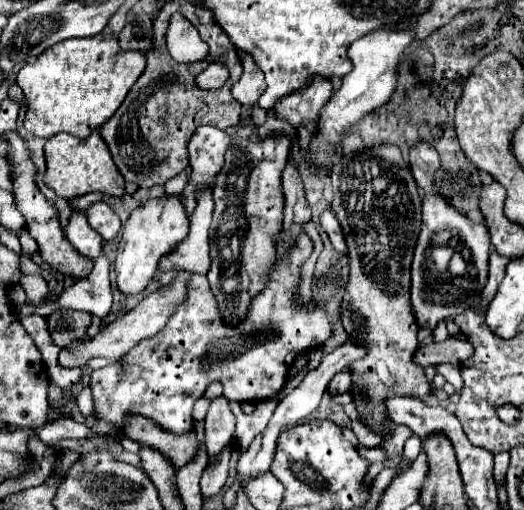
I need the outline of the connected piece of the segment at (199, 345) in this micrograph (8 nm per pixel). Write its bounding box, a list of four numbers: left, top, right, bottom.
[92,233,332,435]

